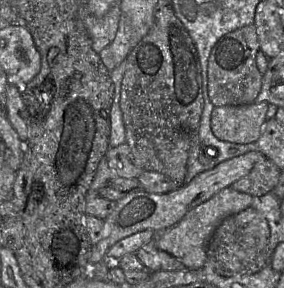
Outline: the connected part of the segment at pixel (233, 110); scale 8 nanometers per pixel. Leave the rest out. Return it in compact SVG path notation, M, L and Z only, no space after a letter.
M259 97L247 105L214 107L211 130L222 141L256 143L266 122L268 106L268 101Z

